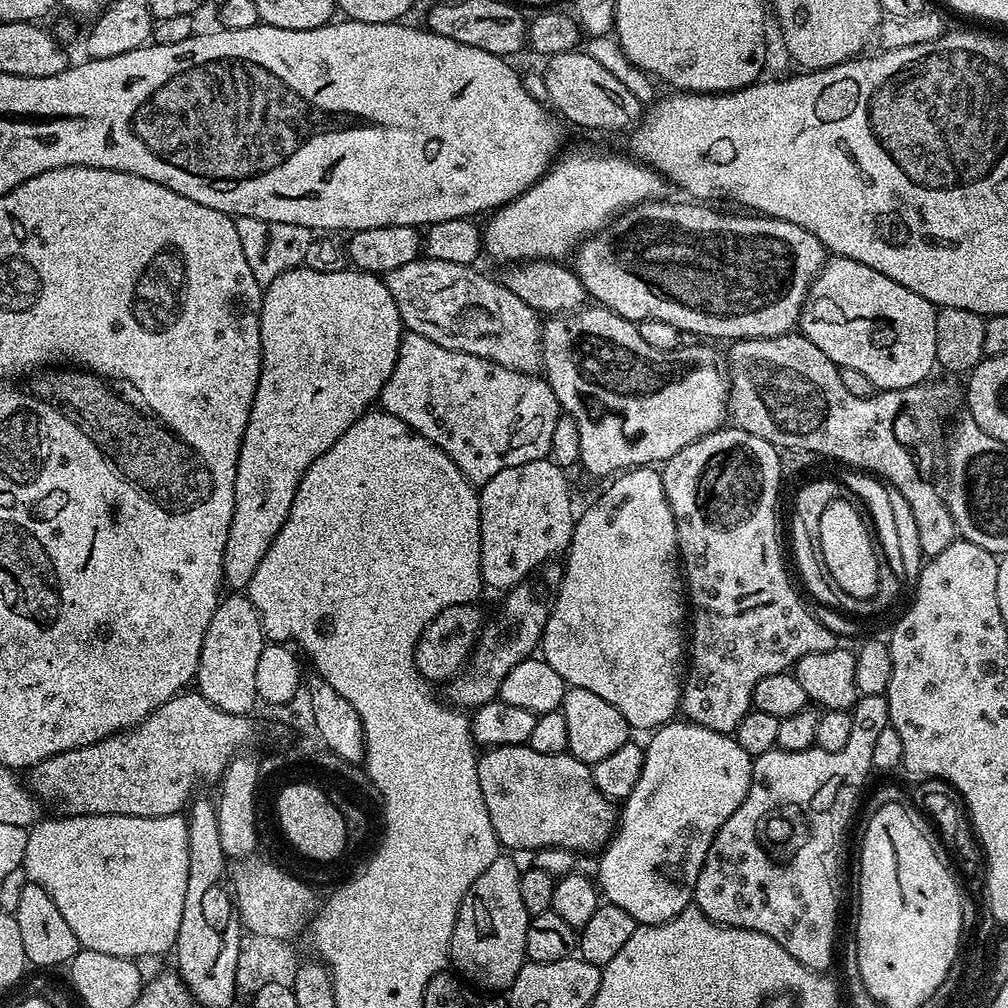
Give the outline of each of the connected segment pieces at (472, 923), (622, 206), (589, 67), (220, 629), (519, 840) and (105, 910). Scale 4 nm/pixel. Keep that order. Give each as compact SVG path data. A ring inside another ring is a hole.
M507 855L497 856L490 866L486 866L486 870L482 870L482 874L478 874L460 904L452 935L451 963L460 967L458 972L461 977L484 990L511 988L518 970L526 963L524 951L530 917L526 905L522 903L522 868Z
M568 156L559 159L542 179L530 186L516 200L503 204L487 217L488 225L482 228L482 248L496 260L523 262L531 260L563 261L564 255L571 253L585 238L593 232L599 232L605 224L620 215L621 212L642 204L646 200L655 200L665 195L666 181L658 172L624 156Z
M584 51L554 54L545 63L544 88L552 99L551 107L556 107L565 121L580 128L631 129L642 115L639 98L602 61Z
M232 594L229 600L221 599L217 603L215 614L210 618L210 626L206 626L206 634L202 638L202 650L194 677L195 687L204 695L206 702L218 706L218 710L231 716L248 716L251 708L258 704L255 671L265 643L266 637L260 625L260 616L256 613L256 607L248 600L247 595Z
M503 744L487 749L477 759L476 769L482 798L486 798L486 810L490 814L490 826L494 826L494 834L505 849L565 848L577 854L599 853L615 833L618 818L615 805L600 794L591 767L570 754L538 754L538 750L527 744Z
M64 814L59 818L61 820L41 819L27 829L22 867L31 883L42 886L42 890L54 898L54 906L58 906L62 918L66 918L66 926L74 930L77 945L81 949L129 958L171 953L182 922L192 857L188 849L187 819L180 814L158 818L81 818Z

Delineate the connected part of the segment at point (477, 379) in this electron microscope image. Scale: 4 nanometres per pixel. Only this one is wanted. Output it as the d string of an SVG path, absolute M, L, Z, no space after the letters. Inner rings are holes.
M410 331L400 337L398 358L386 386L382 386L378 404L441 448L473 486L490 482L494 474L502 474L510 466L549 459L554 426L558 426L562 415L558 398L543 375L515 372L474 354L446 350L446 346L438 346L438 342L430 342L430 338Z

